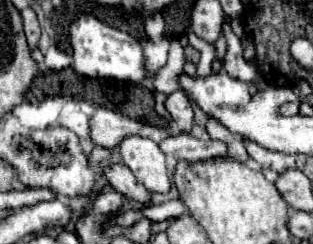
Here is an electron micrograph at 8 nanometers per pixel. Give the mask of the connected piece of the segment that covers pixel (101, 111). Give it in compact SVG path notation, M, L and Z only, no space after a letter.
M96 107L94 113L90 115L90 139L96 147L106 147L106 149L118 147L120 141L130 135L148 137L158 143L160 139L168 137L168 131L154 125L146 125L142 121L130 119L122 113L104 107Z

